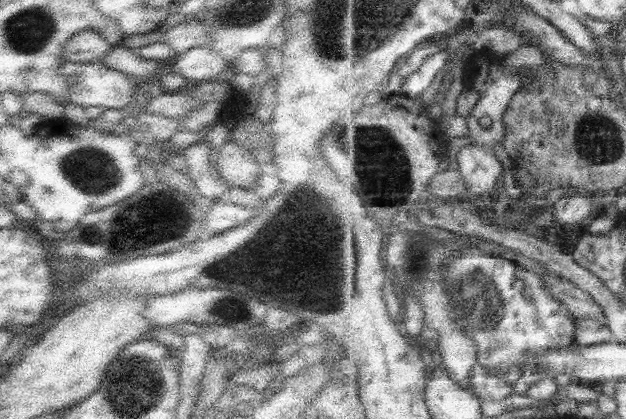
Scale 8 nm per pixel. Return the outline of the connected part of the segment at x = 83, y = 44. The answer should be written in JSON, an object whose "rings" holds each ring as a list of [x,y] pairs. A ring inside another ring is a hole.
{"rings":[[[85,29],[65,43],[63,49],[63,63],[103,60],[109,54],[113,46],[105,39],[103,33],[93,29]]]}

